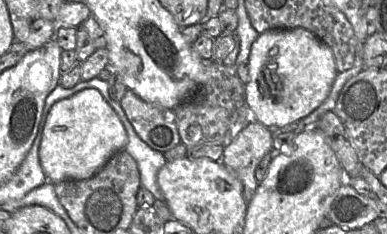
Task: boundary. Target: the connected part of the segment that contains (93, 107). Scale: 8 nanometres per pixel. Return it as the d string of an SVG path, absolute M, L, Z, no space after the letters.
M86 88L52 105L43 129L39 160L47 182L86 180L97 174L115 153L123 150L127 142L127 132L114 109L97 89Z

